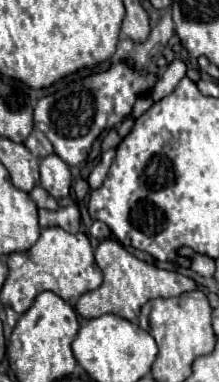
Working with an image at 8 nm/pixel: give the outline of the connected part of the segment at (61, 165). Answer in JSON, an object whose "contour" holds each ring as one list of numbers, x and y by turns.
{"contour":[[48,155,40,161,40,185,54,199,64,199,70,195,72,175,68,165,58,155]]}

